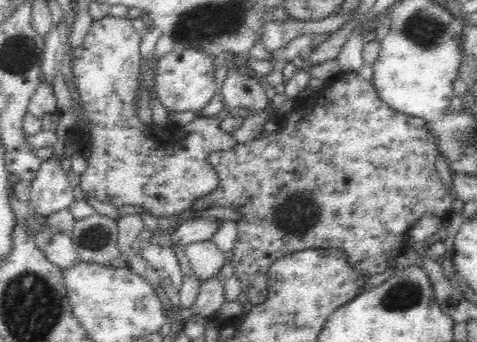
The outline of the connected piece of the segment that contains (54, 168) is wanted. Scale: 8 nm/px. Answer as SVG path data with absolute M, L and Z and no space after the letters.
M53 151L52 157L41 164L40 170L34 179L31 179L31 194L29 197L30 208L39 213L43 217L50 215L50 213L56 213L60 209L69 208L76 199L72 195L73 187L68 181L66 172L62 169L63 156L59 156L56 151Z

